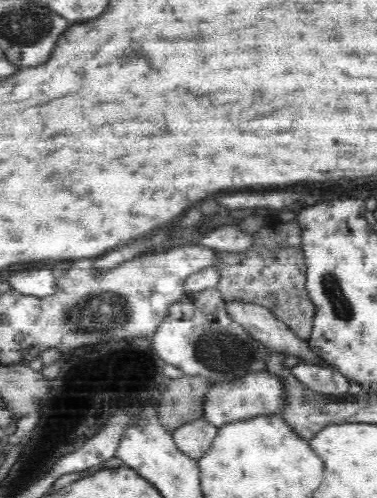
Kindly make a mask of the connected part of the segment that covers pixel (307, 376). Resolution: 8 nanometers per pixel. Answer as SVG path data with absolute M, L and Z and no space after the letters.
M299 362L292 373L304 385L322 395L349 395L350 380L338 370L325 363Z

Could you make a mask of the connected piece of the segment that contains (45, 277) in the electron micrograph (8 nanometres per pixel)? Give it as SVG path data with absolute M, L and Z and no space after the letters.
M38 268L37 270L18 270L10 275L8 282L12 289L22 294L46 296L54 290L55 278L52 270Z

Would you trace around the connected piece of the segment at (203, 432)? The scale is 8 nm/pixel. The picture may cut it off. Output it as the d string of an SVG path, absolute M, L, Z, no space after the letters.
M204 419L189 422L176 429L171 436L177 448L188 457L197 461L202 458L214 444L219 427L210 424Z

